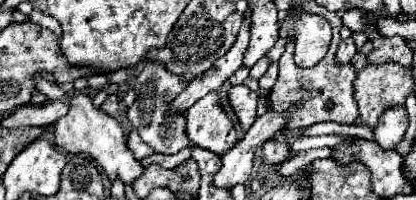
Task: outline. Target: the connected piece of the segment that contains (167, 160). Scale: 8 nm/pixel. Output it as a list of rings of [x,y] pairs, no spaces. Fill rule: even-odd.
[[[184,147],[182,151],[178,151],[176,155],[160,155],[160,153],[152,153],[150,157],[146,157],[144,161],[142,161],[142,165],[150,165],[150,163],[158,163],[158,165],[162,165],[162,167],[168,167],[168,169],[174,169],[176,165],[180,165],[182,161],[186,161],[186,159],[190,159],[192,157],[192,147]]]

